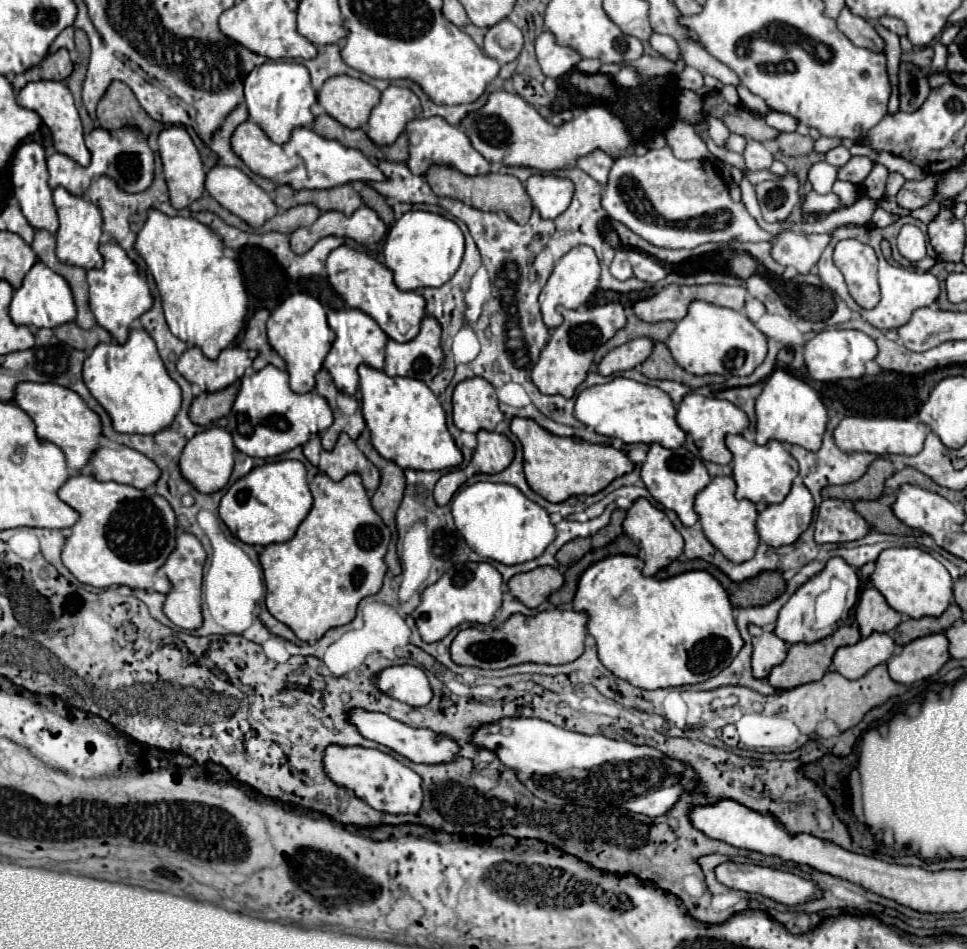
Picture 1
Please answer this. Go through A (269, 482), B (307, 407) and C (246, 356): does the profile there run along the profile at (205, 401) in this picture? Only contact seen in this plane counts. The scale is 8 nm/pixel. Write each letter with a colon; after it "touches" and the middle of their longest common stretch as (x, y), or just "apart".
A: apart
B: touches (235, 398)
C: touches (219, 389)

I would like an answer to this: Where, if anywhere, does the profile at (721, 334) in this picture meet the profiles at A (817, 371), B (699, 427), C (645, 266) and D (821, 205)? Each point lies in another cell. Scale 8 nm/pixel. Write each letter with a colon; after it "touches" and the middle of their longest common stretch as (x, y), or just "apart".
A: apart
B: apart
C: apart
D: apart

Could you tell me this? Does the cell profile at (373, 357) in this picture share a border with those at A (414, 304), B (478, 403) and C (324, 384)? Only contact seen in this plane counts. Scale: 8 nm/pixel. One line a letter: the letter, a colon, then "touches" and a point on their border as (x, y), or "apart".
A: touches (372, 319)
B: apart
C: touches (331, 378)

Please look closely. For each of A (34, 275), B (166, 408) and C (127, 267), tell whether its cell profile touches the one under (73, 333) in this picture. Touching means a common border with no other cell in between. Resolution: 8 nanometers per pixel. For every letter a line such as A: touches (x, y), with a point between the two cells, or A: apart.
A: touches (63, 323)
B: touches (98, 344)
C: touches (106, 331)

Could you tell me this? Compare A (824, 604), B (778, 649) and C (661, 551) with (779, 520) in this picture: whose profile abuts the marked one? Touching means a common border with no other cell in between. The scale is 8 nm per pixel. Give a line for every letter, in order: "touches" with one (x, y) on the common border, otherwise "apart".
A: apart
B: apart
C: apart

